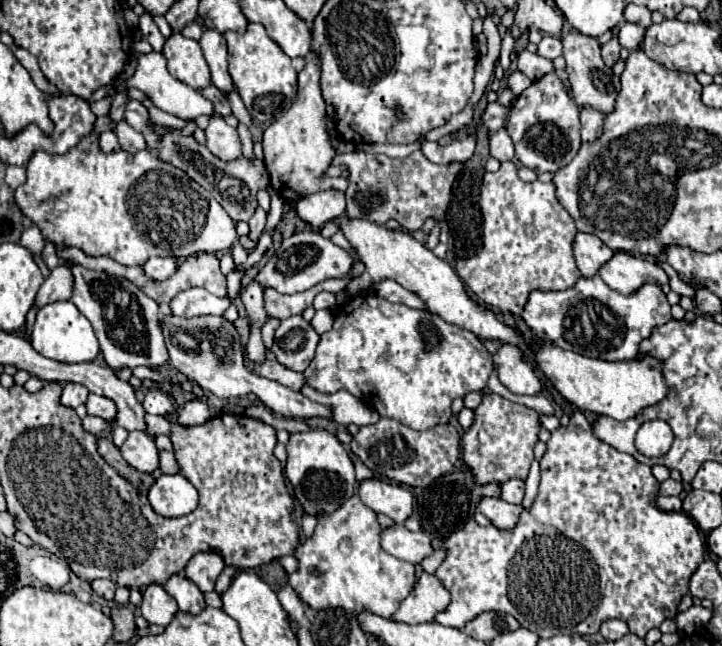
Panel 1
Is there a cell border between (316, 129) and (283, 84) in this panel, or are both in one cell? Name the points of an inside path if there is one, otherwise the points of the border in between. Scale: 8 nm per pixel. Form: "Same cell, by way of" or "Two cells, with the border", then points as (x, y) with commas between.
Two cells, with the border (266, 126), (268, 123), (274, 122), (282, 117), (282, 115), (285, 115), (286, 111), (290, 109), (297, 95), (298, 69)

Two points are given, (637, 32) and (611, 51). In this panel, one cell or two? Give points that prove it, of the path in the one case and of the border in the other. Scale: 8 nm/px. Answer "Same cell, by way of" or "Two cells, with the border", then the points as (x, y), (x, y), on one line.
Two cells, with the border (617, 29), (617, 36), (620, 45), (623, 48)

